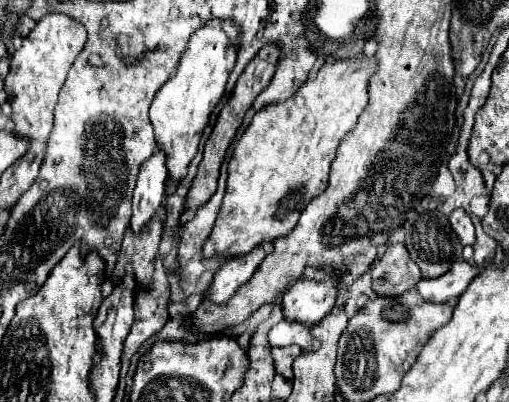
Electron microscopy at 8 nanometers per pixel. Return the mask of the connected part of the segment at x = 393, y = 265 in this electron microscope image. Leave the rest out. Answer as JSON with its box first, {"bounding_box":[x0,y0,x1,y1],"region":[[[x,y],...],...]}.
{"bounding_box":[371,245,421,297],"region":[[[389,245],[385,253],[371,265],[373,273],[373,291],[379,297],[397,297],[415,285],[421,279],[421,271],[411,261],[405,245]]]}

